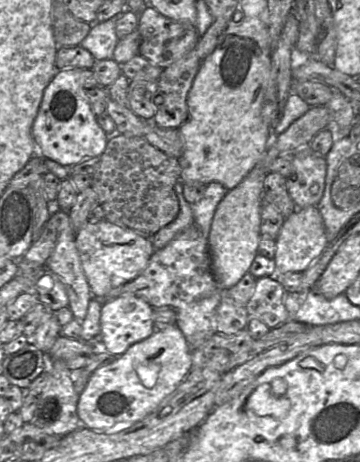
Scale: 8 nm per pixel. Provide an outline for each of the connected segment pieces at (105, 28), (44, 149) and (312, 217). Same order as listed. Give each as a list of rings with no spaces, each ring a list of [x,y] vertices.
[[[121,14],[100,23],[89,23],[91,29],[79,45],[88,50],[96,61],[113,59],[114,49],[119,40],[115,29],[116,21]]]
[[[80,68],[56,71],[46,86],[37,116],[32,125],[32,136],[39,153],[65,167],[72,167],[85,159],[100,157],[107,145],[107,134],[97,122],[81,87]]]
[[[316,206],[297,208],[285,218],[276,241],[275,264],[277,273],[300,272],[307,270],[322,254],[329,241],[322,216]]]

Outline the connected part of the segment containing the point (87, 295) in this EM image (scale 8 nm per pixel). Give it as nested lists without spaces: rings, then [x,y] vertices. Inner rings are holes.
[[[57,210],[51,216],[54,217],[58,238],[46,261],[46,267],[53,271],[64,284],[69,299],[69,308],[74,318],[83,320],[93,295],[75,245],[76,232],[67,212]]]

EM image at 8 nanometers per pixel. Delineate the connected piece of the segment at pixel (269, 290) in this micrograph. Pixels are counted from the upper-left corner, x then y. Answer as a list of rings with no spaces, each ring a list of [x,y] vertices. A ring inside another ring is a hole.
[[[275,277],[258,278],[253,294],[245,305],[248,315],[259,319],[270,329],[286,323],[289,320],[285,306],[286,294]]]

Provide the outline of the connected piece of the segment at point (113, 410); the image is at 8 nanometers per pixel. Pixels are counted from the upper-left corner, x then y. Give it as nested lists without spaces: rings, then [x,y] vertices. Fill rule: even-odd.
[[[177,325],[155,330],[123,354],[95,369],[77,402],[83,426],[98,433],[126,429],[154,411],[192,369],[191,347]]]

